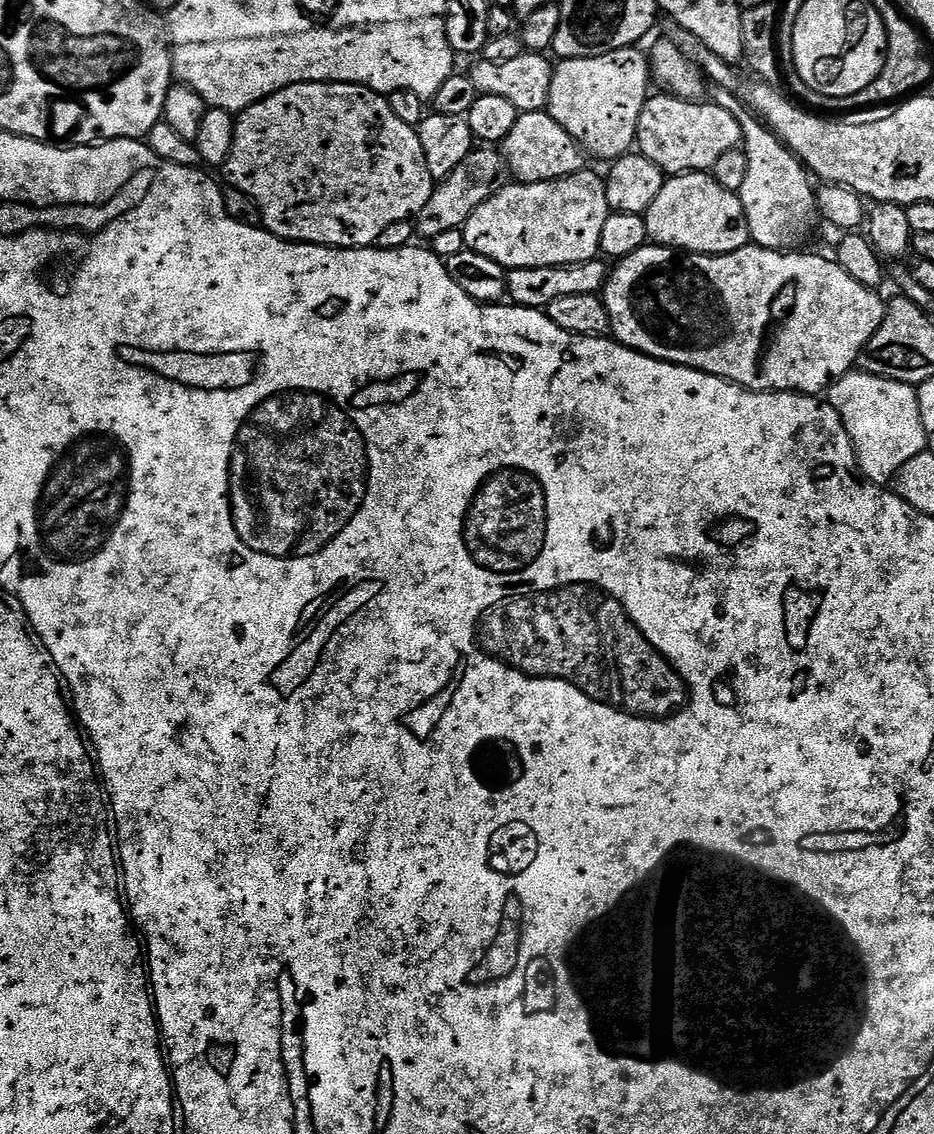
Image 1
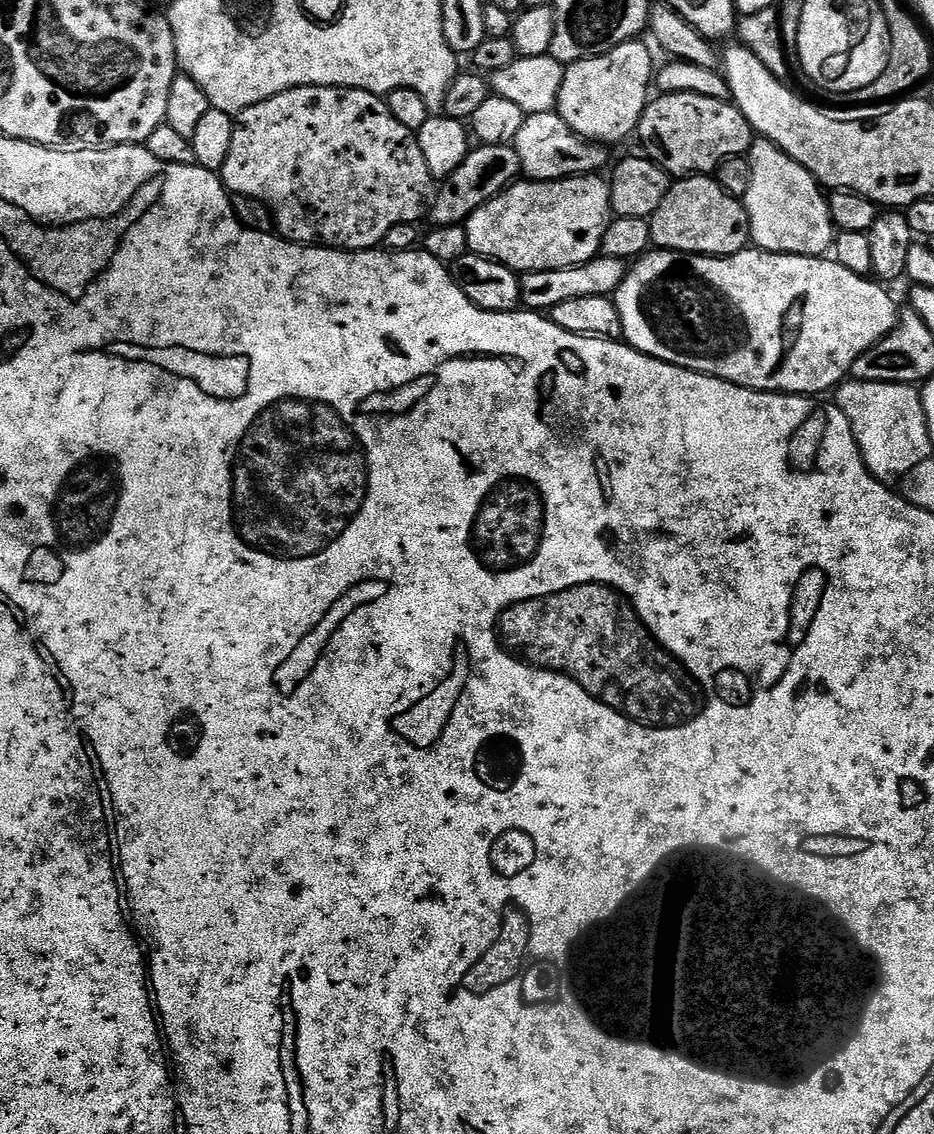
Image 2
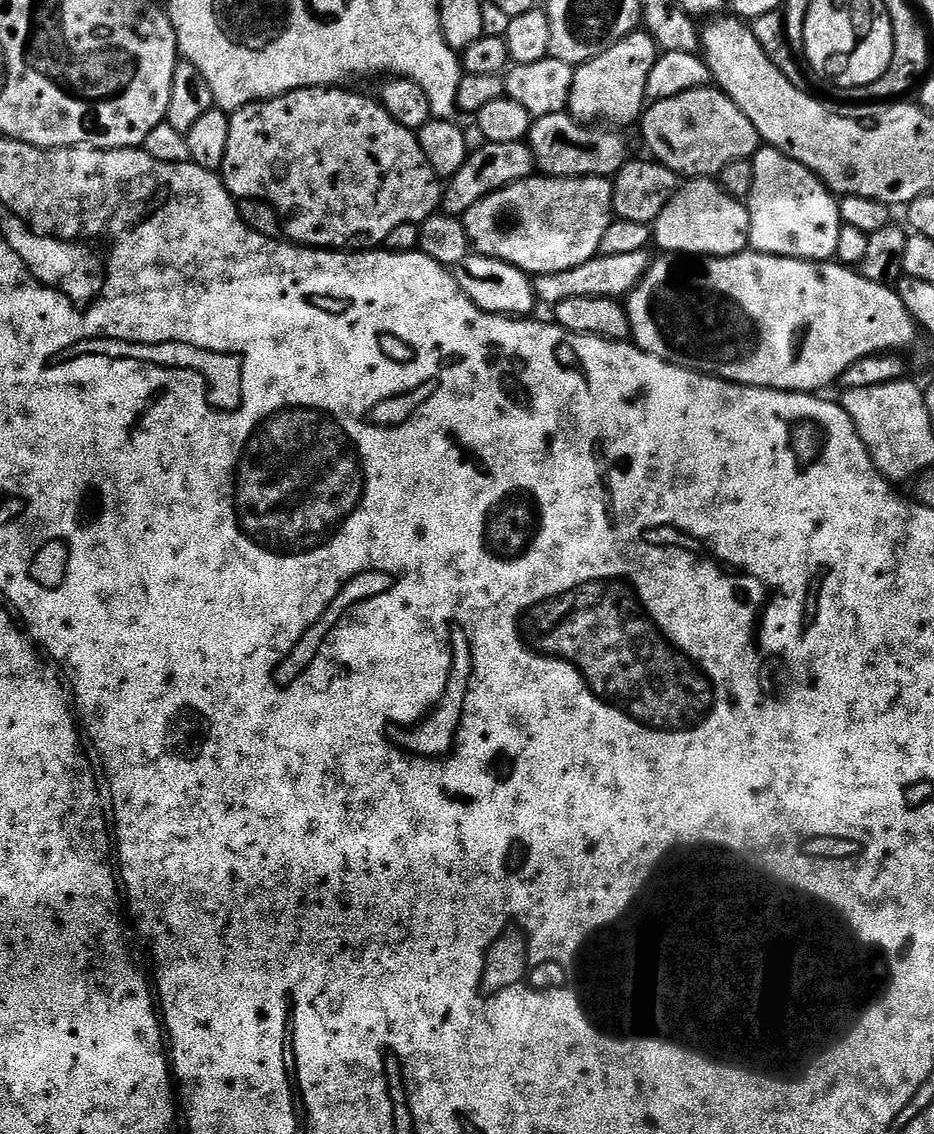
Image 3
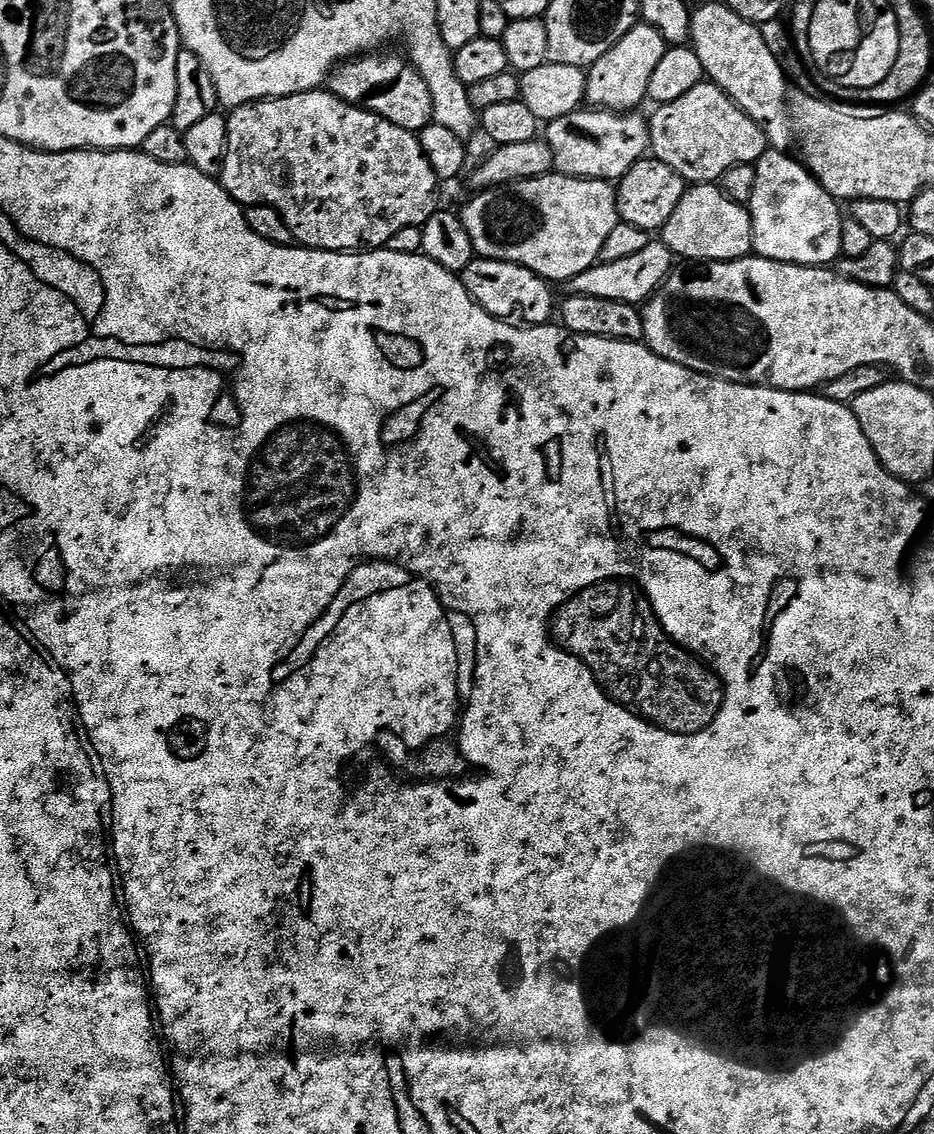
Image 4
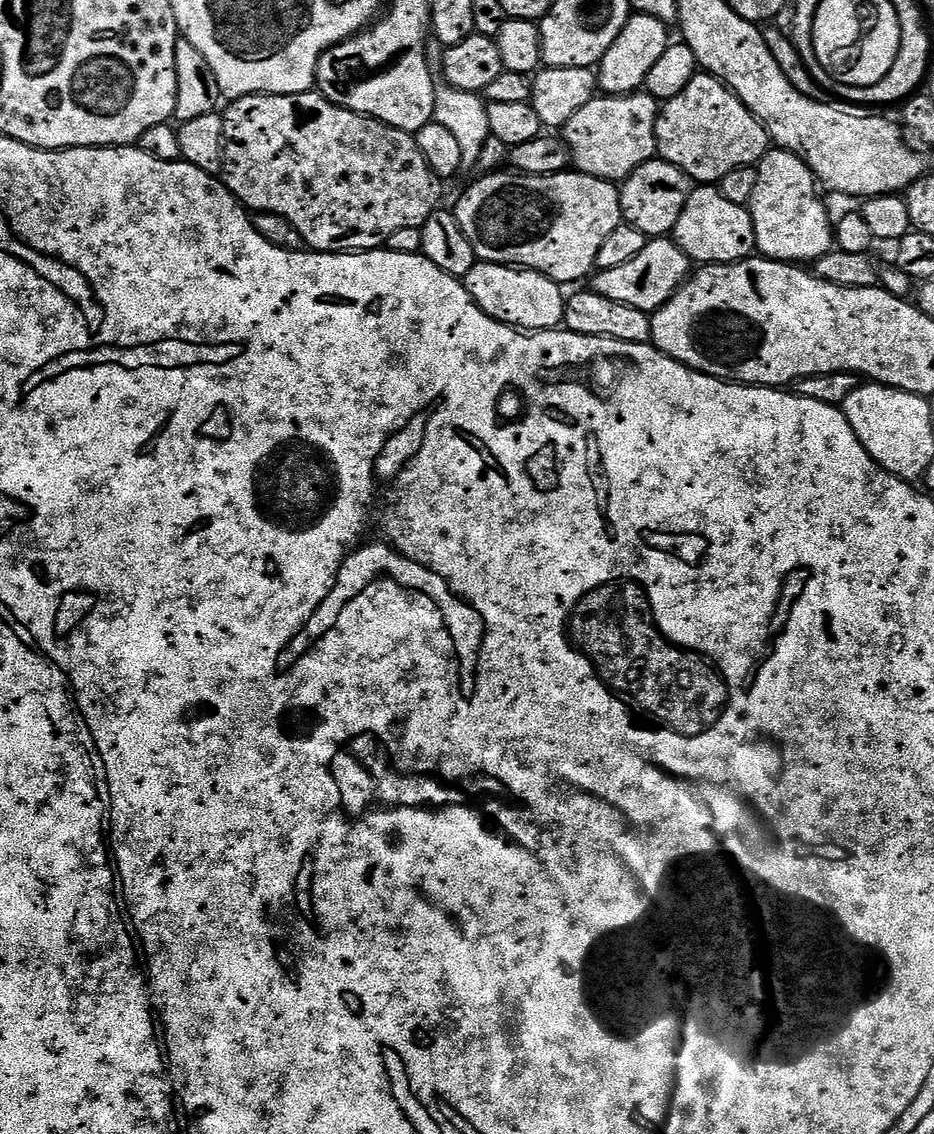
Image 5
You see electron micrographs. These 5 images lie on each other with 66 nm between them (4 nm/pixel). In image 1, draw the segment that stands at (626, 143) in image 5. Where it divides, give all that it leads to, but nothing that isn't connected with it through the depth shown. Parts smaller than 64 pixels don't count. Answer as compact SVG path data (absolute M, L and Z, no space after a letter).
M521 112L518 122L514 122L514 130L506 134L506 138L498 146L498 151L504 158L505 169L511 179L517 184L537 184L561 180L573 176L576 172L585 171L586 153L558 122L554 122L552 115L543 112Z

